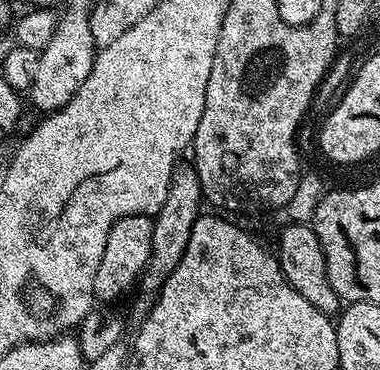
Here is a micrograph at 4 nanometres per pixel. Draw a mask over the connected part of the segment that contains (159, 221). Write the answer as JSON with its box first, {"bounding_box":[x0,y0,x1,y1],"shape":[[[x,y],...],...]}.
{"bounding_box":[130,164,202,327],"shape":[[[184,164],[177,165],[176,171],[172,173],[172,183],[170,184],[170,192],[166,192],[166,204],[162,204],[162,208],[152,218],[152,251],[150,252],[150,260],[138,283],[138,289],[135,291],[136,303],[132,306],[132,318],[130,314],[130,322],[133,327],[140,327],[146,320],[146,316],[152,311],[152,306],[156,303],[156,295],[160,293],[161,286],[170,276],[170,272],[174,272],[174,268],[178,268],[178,264],[182,260],[182,256],[186,252],[186,244],[190,244],[190,232],[194,228],[194,220],[199,218],[202,213],[202,195],[200,192],[200,181],[196,175],[195,165]]]}

